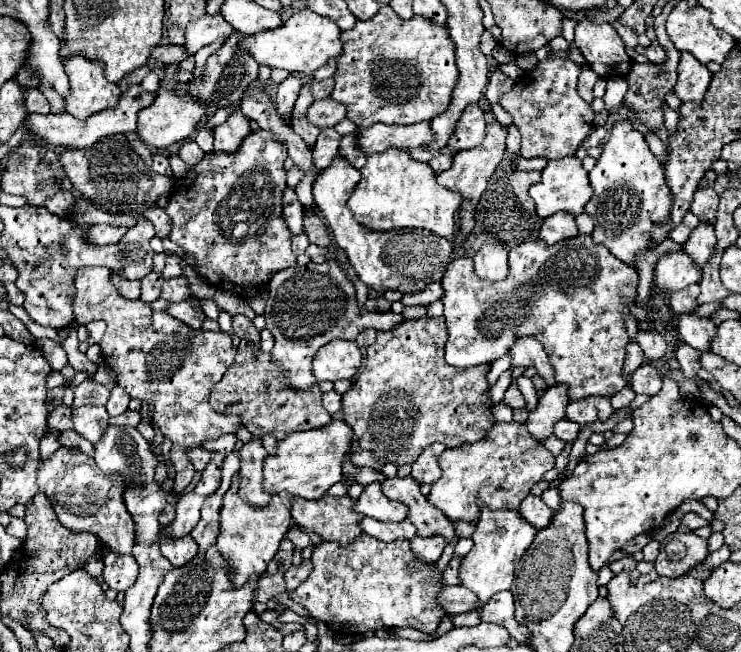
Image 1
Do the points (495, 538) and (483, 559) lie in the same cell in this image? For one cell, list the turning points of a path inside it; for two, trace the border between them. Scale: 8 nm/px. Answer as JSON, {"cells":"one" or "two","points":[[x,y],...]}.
{"cells":"one","points":[[489,546]]}

